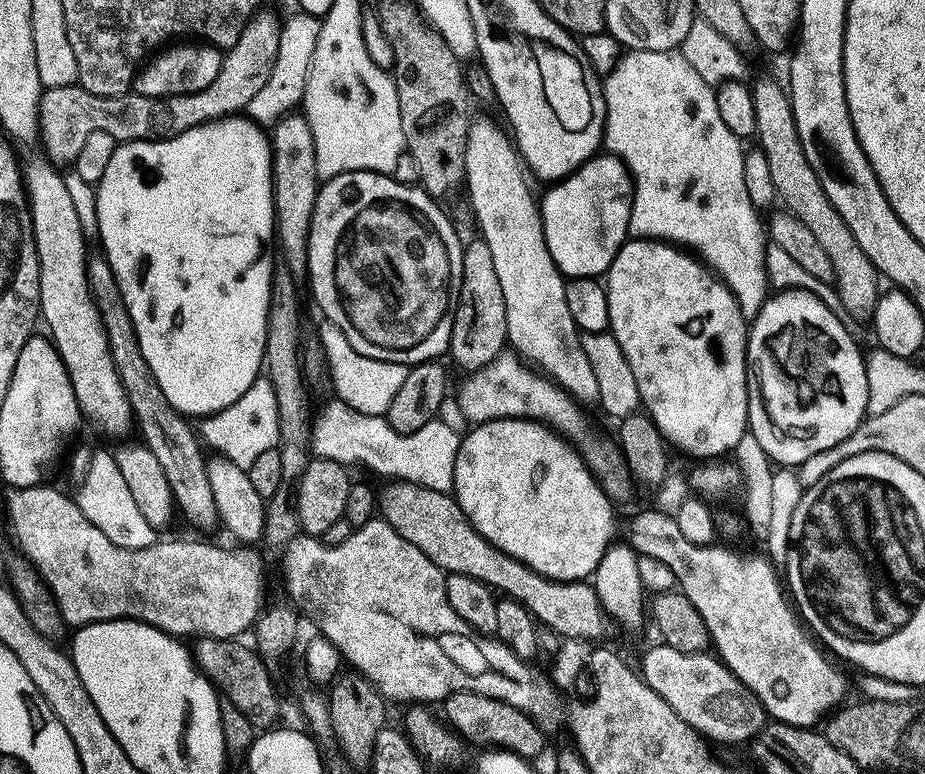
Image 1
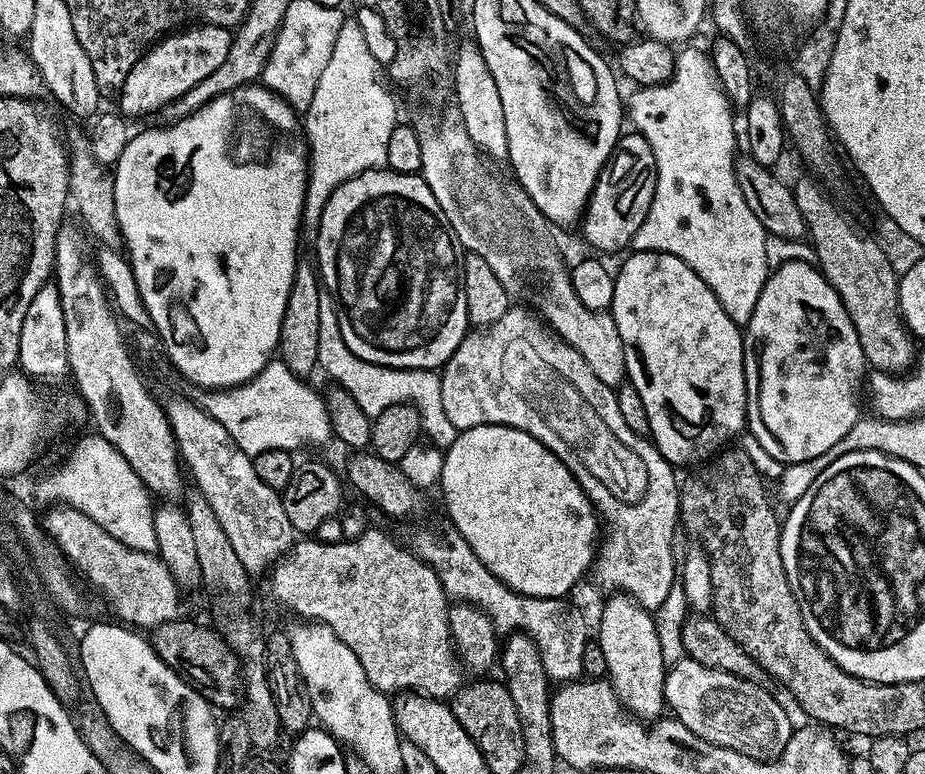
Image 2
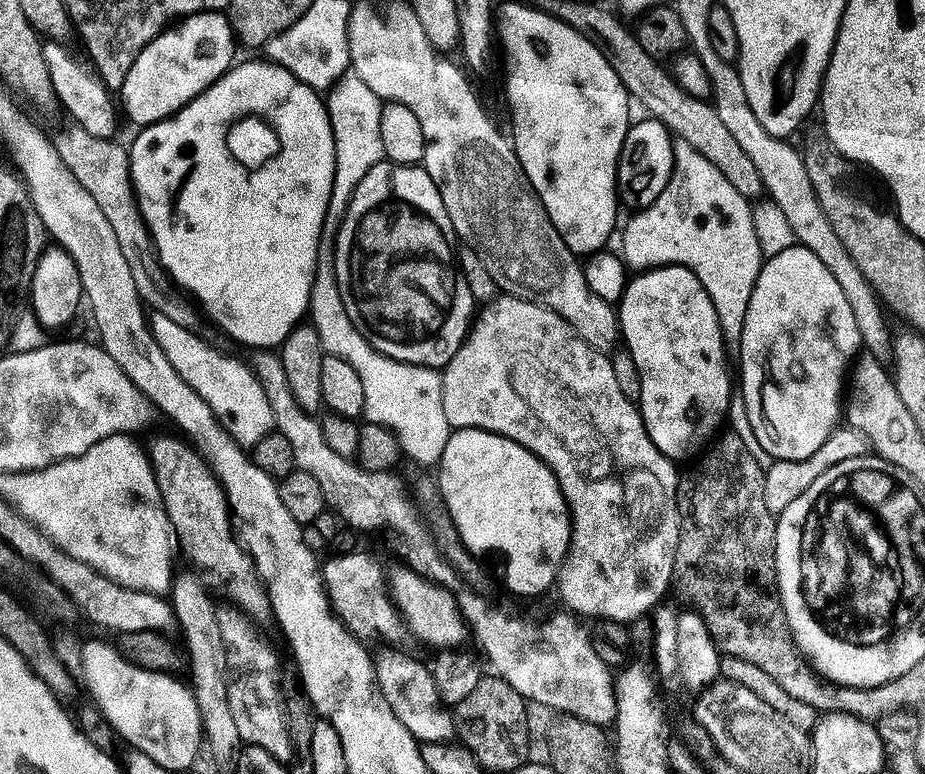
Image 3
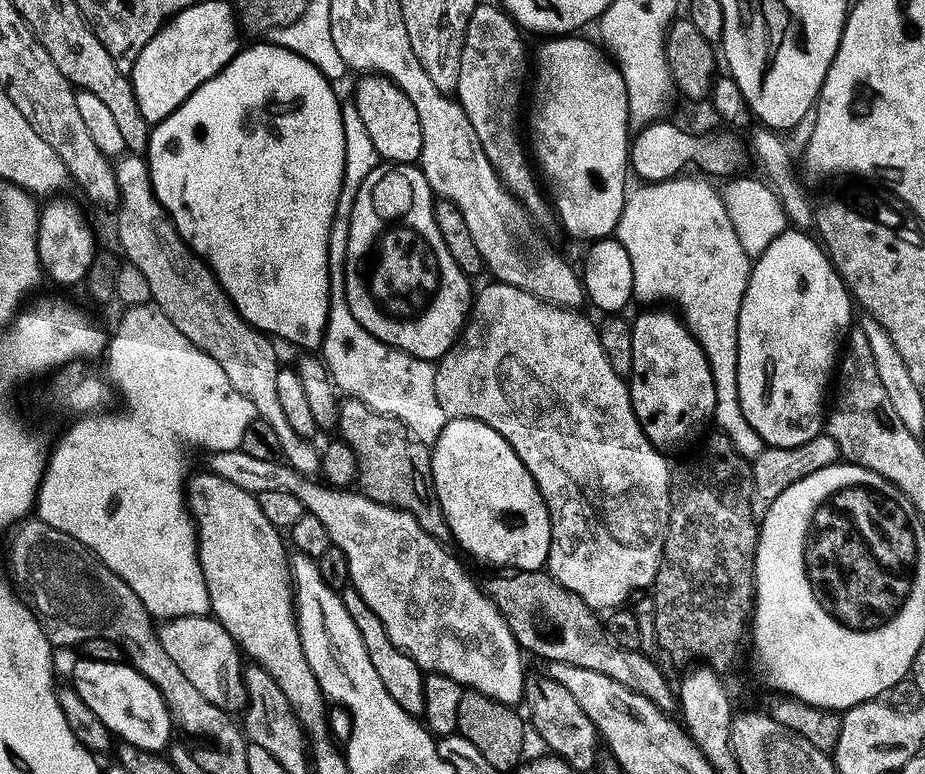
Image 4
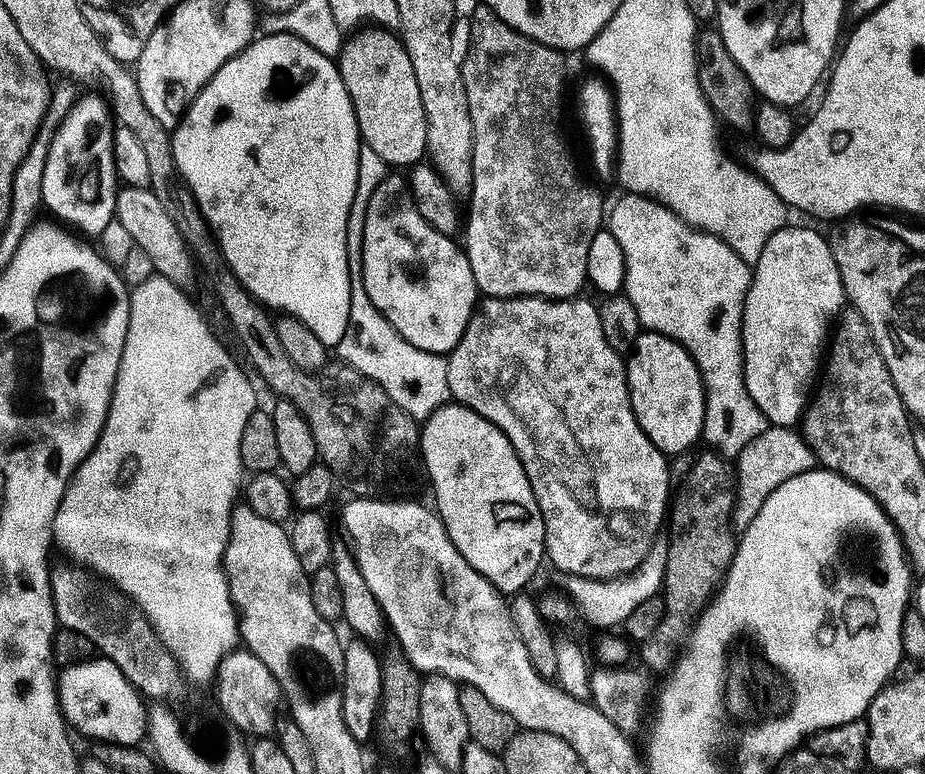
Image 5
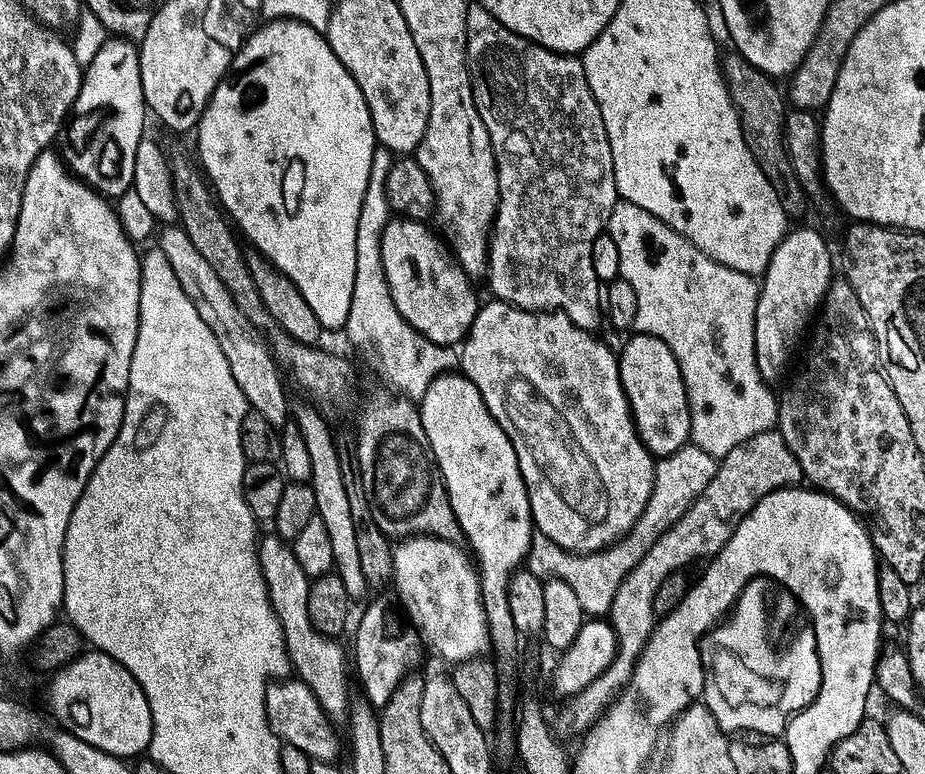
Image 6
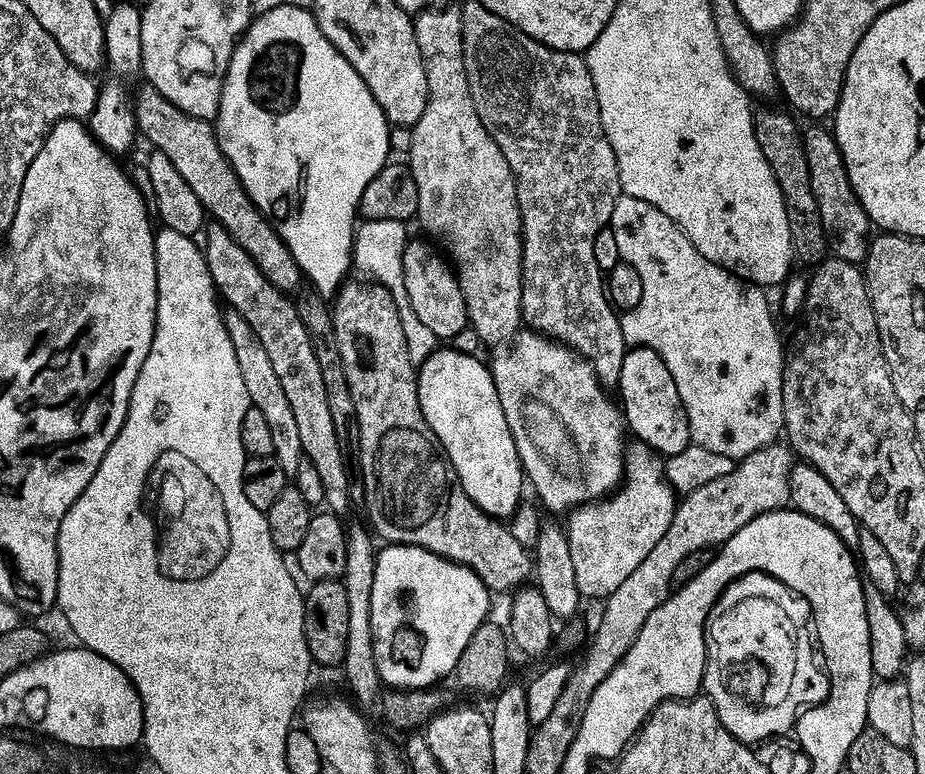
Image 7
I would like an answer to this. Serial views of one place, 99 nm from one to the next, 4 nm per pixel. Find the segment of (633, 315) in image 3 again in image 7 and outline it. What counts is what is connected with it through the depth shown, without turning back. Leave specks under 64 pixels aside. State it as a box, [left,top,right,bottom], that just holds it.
[618,348,694,457]

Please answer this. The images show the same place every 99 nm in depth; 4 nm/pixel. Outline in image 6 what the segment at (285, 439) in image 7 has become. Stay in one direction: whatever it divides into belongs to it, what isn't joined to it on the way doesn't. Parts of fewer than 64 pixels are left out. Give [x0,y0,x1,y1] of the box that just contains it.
[158,226,292,430]

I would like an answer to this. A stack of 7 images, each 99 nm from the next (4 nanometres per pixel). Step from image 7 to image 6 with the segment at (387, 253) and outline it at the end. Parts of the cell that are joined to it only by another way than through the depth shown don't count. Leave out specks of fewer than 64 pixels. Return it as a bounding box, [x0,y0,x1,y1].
[346,214,460,402]

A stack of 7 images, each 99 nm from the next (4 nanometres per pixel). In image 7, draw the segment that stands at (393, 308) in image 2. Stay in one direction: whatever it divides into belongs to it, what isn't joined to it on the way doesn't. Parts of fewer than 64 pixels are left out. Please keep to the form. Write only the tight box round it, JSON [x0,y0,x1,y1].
[404,242,469,342]

